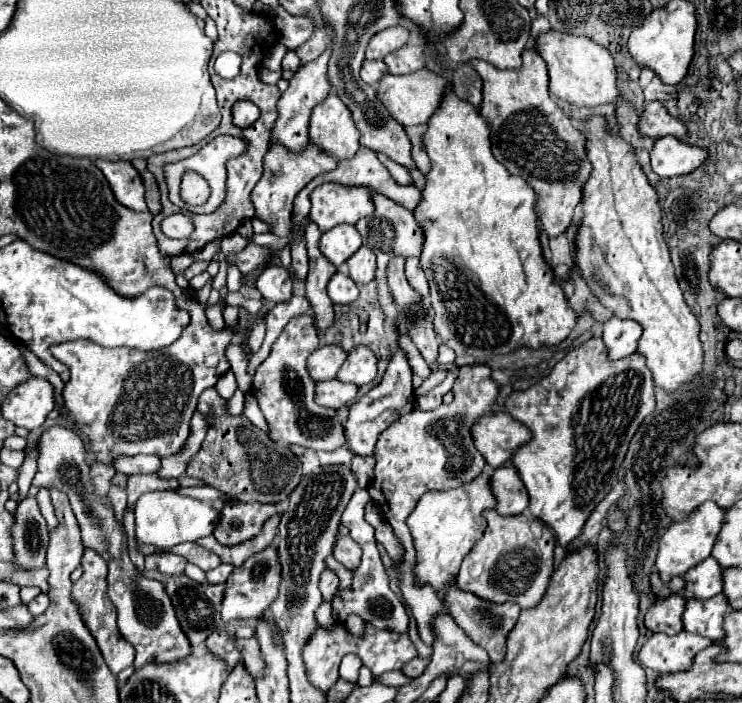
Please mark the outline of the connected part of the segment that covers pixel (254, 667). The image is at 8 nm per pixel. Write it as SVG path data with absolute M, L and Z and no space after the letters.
M249 638L249 640L237 640L237 648L241 648L243 652L243 664L247 668L249 674L253 674L253 678L263 678L263 654L259 650L259 640L257 638Z

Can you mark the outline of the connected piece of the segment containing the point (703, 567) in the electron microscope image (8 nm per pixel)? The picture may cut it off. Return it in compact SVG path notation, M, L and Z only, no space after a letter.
M713 556L705 558L685 574L685 598L711 598L723 592L723 570Z

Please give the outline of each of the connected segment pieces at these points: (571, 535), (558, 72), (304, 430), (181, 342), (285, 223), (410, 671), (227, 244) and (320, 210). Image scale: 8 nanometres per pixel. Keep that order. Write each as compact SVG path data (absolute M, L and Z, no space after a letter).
M591 338L567 350L565 358L561 358L545 378L527 390L513 392L505 400L507 412L533 432L533 440L521 446L521 450L515 450L511 460L529 492L529 512L557 534L561 548L567 548L569 542L583 532L591 510L611 492L631 438L655 410L653 388L653 374L647 370L641 354L635 352L623 360L611 360L603 340Z
M553 30L543 34L537 40L535 48L541 54L541 58L547 62L549 90L555 96L579 108L595 108L595 106L617 100L619 96L617 70L615 70L615 60L607 48L595 44L589 38L569 36L569 34L561 34Z
M301 314L295 316L287 322L287 326L283 328L283 332L279 334L279 338L275 340L271 354L267 356L267 360L257 368L255 372L255 380L253 380L253 396L259 402L259 408L267 420L269 426L269 436L285 446L303 446L303 448L311 448L311 450L337 450L341 446L347 446L347 438L343 434L343 424L337 418L337 412L331 408L323 408L319 404L315 404L313 400L313 388L315 382L311 382L311 376L307 372L307 358L309 354L319 348L321 344L321 336L319 330L315 330L315 320L311 318L311 314Z
M179 298L179 306L189 310L191 322L167 350L137 352L129 348L101 348L87 340L51 348L53 356L67 362L71 370L71 380L63 388L61 418L75 426L87 440L93 458L105 466L113 466L117 456L171 456L179 452L189 436L189 422L199 394L215 386L229 370L225 348L231 342L231 332L227 328L221 332L211 330L199 302Z
M309 142L303 154L287 154L287 150L279 150L279 146L269 146L263 158L263 174L251 192L251 202L255 206L255 216L271 226L275 236L289 236L293 232L293 200L295 196L319 174L329 172L337 166L337 160L331 154L323 154L319 146Z
M415 658L413 662L409 662L409 664L403 668L403 672L405 672L407 676L411 676L411 678L419 678L419 674L423 674L423 670L427 668L427 662L429 662L429 660Z
M235 232L235 234L227 236L227 238L223 238L223 242L221 242L221 252L223 252L225 260L227 260L229 256L241 252L245 246L247 246L247 240Z
M337 182L323 184L311 194L311 220L321 232L337 224L355 224L359 218L373 212L371 188L365 186L339 186Z

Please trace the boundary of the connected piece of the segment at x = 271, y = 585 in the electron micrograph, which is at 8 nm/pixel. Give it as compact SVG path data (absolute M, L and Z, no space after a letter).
M267 546L259 554L247 558L247 562L243 566L237 566L227 580L227 590L221 608L223 622L231 622L231 620L247 622L263 616L269 610L271 602L275 602L275 598L279 596L279 582L281 582L281 566L275 546Z

